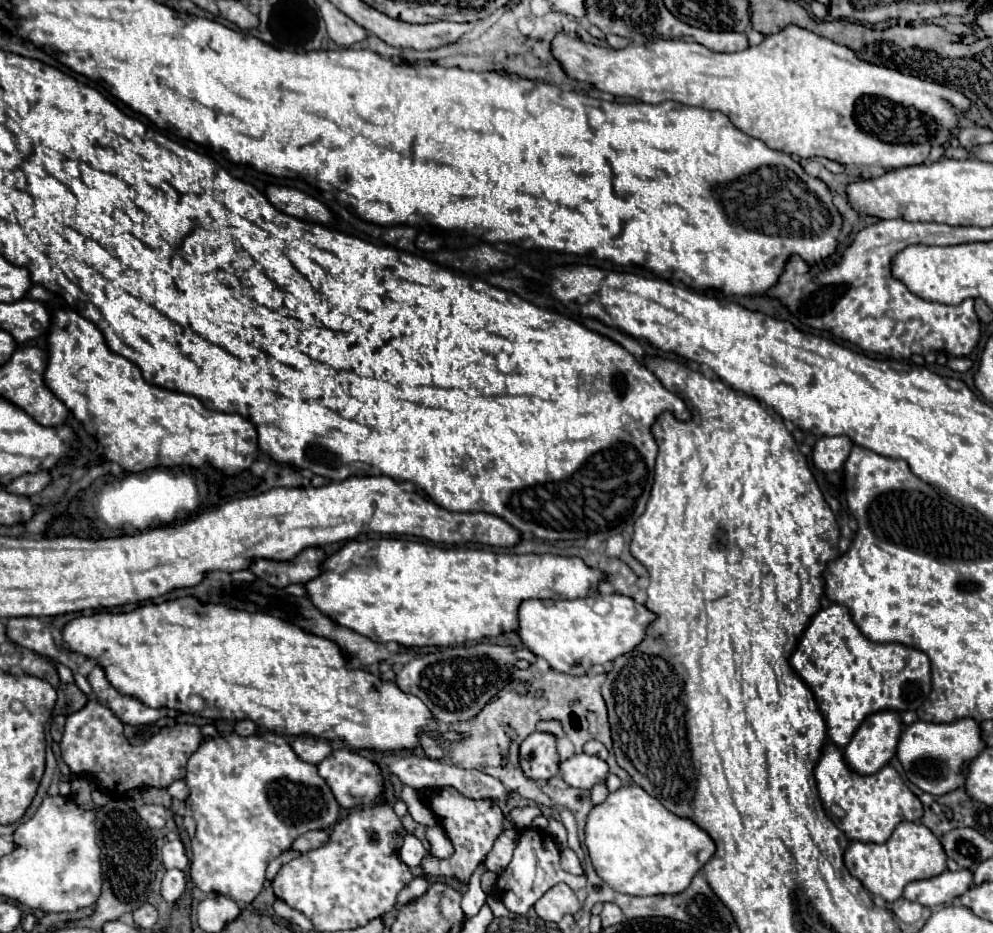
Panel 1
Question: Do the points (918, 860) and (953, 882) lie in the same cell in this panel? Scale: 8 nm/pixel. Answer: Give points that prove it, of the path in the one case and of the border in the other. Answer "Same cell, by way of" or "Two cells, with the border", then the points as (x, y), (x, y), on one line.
Two cells, with the border (901, 899), (904, 887), (908, 883), (922, 879), (931, 879), (947, 870)

